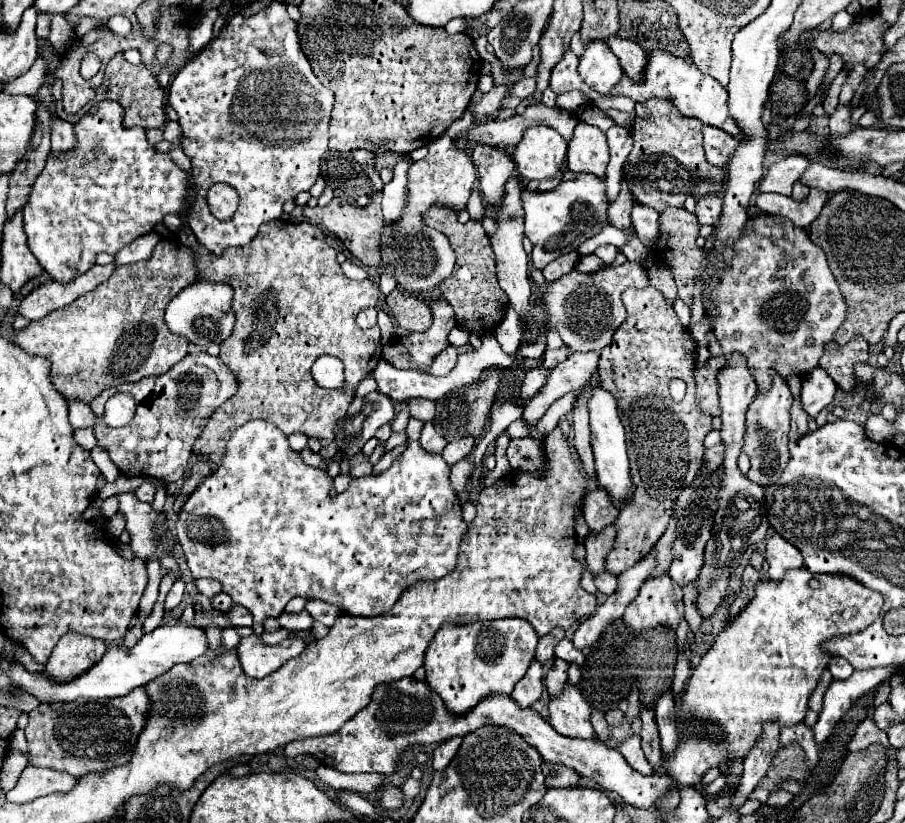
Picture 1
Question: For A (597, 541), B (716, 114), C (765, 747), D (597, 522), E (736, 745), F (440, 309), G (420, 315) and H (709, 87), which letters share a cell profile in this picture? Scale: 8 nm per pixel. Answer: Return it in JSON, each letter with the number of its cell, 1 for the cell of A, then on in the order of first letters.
{"A":1,"B":2,"C":3,"D":4,"E":5,"F":6,"G":7,"H":2}

